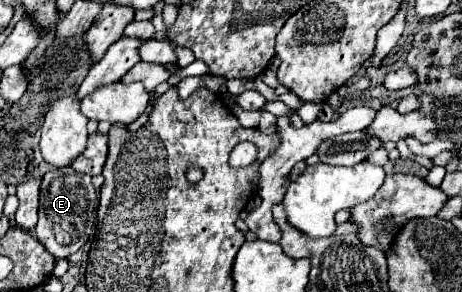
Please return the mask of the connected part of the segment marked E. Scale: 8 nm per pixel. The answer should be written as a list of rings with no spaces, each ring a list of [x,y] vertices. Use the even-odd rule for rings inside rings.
[[[73,167],[51,169],[41,181],[41,207],[39,223],[35,227],[35,237],[45,245],[53,257],[69,257],[81,249],[91,235],[95,235],[97,225],[97,191],[91,185],[91,177],[77,173]]]

